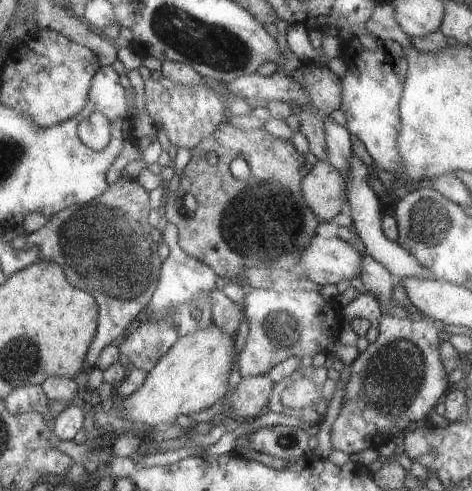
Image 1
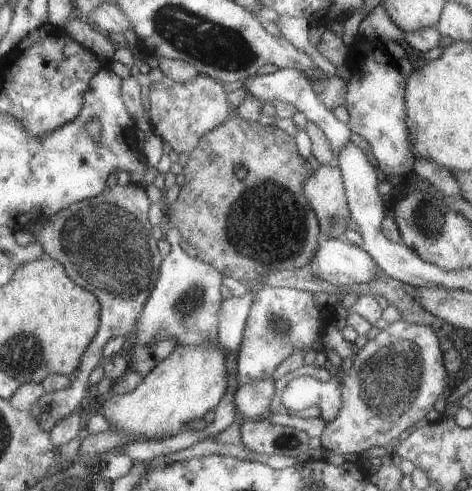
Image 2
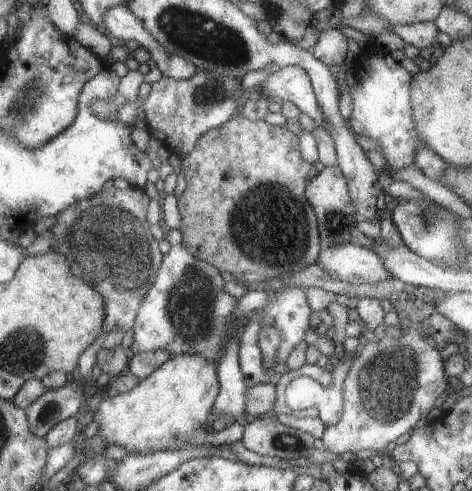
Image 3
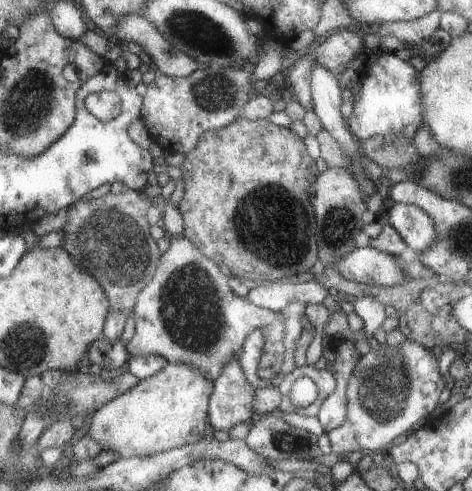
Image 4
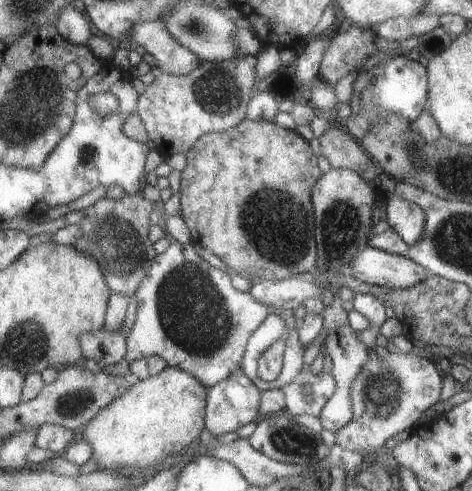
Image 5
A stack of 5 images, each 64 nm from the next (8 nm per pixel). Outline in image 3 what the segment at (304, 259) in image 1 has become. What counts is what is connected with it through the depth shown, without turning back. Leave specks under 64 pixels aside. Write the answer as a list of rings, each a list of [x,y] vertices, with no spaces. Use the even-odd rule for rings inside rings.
[[[359,244],[327,246],[317,254],[315,266],[329,274],[331,280],[347,284],[375,284],[391,278],[379,256]]]

